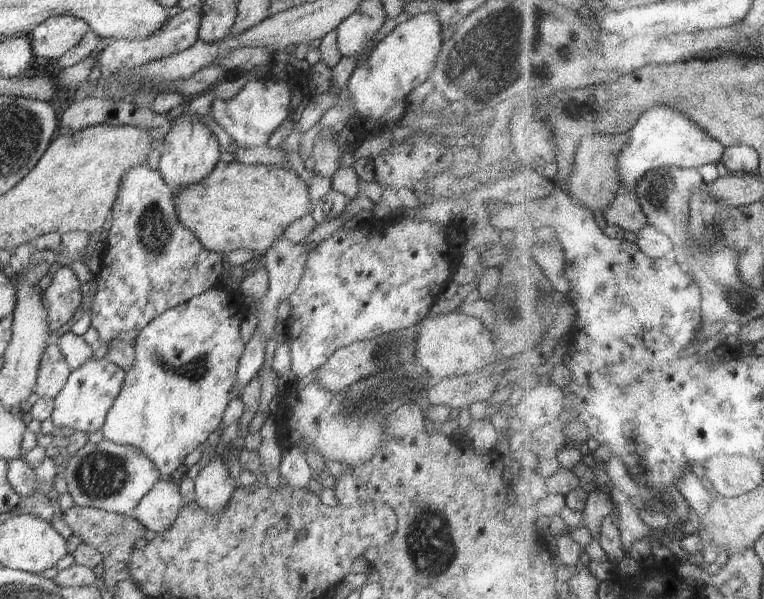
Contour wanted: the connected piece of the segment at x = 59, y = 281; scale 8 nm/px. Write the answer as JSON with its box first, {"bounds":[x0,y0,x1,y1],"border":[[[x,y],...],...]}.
{"bounds":[43,266,83,332],"border":[[[63,266],[55,272],[50,286],[43,290],[43,303],[48,311],[51,332],[76,321],[83,299],[80,285],[72,268]]]}

